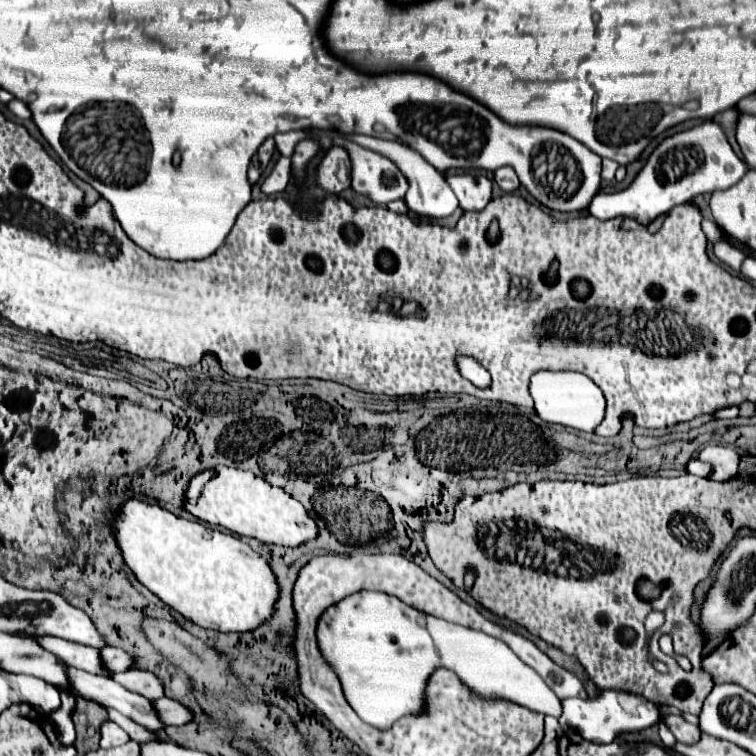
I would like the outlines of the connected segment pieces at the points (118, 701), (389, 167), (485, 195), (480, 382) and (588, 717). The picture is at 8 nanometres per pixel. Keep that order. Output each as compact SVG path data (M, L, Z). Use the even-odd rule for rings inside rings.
M65 667L65 675L71 679L71 693L85 701L97 703L101 707L113 707L121 715L127 715L131 721L147 727L147 729L165 729L165 725L157 719L157 713L149 699L127 691L119 683L103 675L91 675L87 671L79 671L75 667Z
M337 139L333 143L347 147L351 155L351 187L357 193L367 195L377 205L387 205L405 197L407 179L399 169L395 169L395 163L345 139Z
M447 175L463 211L481 211L491 201L491 181L485 175Z
M457 355L455 357L455 365L459 367L459 373L463 377L467 377L467 381L471 381L475 387L486 388L491 383L489 372L473 357L467 355Z
M601 691L595 699L563 699L561 701L561 727L575 729L593 743L611 743L623 731L641 731L647 729L661 719L659 705L647 701L643 695L627 693L627 691Z

